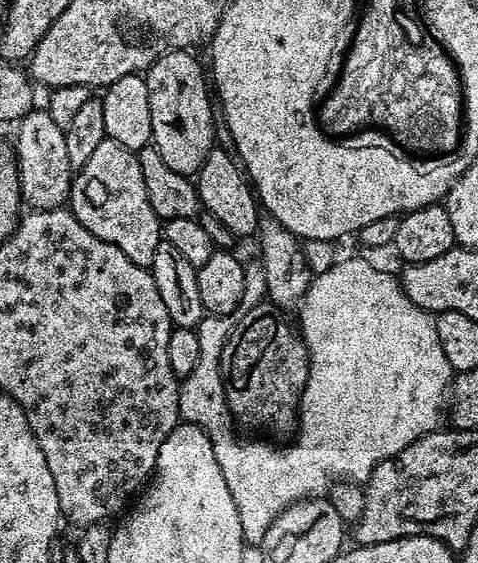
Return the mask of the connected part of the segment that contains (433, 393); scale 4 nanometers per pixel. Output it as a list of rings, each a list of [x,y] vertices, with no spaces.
[[[338,259],[335,264],[325,272],[318,272],[312,277],[309,288],[305,292],[299,303],[301,310],[301,322],[305,326],[315,326],[315,336],[304,337],[307,347],[309,347],[309,377],[305,383],[305,389],[299,397],[299,419],[295,425],[295,437],[297,441],[289,444],[286,448],[276,448],[273,444],[268,444],[265,440],[240,440],[233,433],[234,425],[231,423],[229,415],[229,403],[225,400],[225,383],[221,381],[221,351],[224,350],[226,342],[229,340],[231,331],[231,320],[228,316],[204,316],[196,326],[197,337],[199,338],[199,362],[195,362],[195,370],[187,374],[179,384],[179,410],[181,420],[187,424],[199,426],[211,438],[211,446],[215,446],[215,458],[219,461],[219,470],[223,470],[223,479],[227,481],[227,490],[231,490],[231,498],[235,498],[235,506],[239,510],[239,522],[245,531],[245,539],[250,545],[260,545],[261,539],[267,534],[271,522],[279,518],[287,506],[291,506],[297,500],[308,500],[310,496],[325,496],[333,487],[335,482],[352,478],[357,482],[364,482],[375,470],[379,462],[399,454],[411,442],[423,438],[428,432],[436,432],[442,427],[443,409],[447,404],[447,393],[455,379],[453,368],[447,362],[447,354],[443,354],[443,346],[439,346],[439,334],[437,333],[436,319],[430,313],[424,312],[411,298],[407,296],[401,288],[401,281],[396,275],[384,272],[381,268],[376,268],[369,260],[343,260]]]

